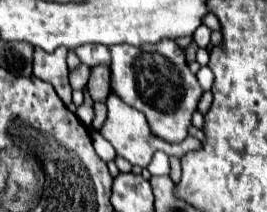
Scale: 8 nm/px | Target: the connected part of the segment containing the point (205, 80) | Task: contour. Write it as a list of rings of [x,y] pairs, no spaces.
[[[202,66],[196,76],[204,91],[211,90],[214,82],[214,75],[208,66]]]

